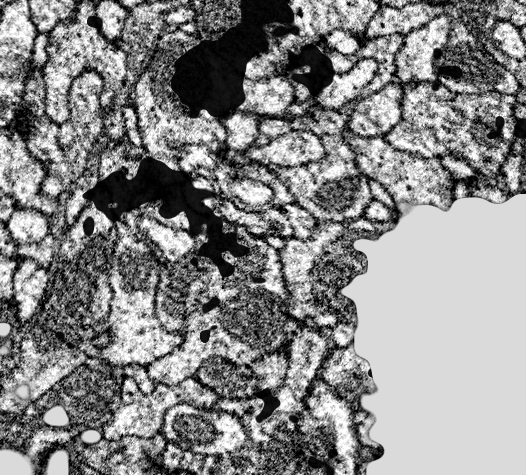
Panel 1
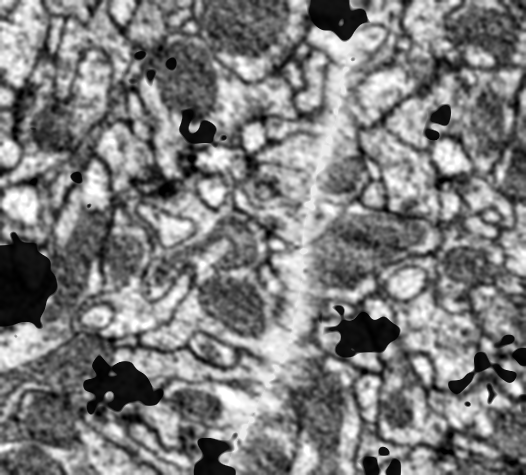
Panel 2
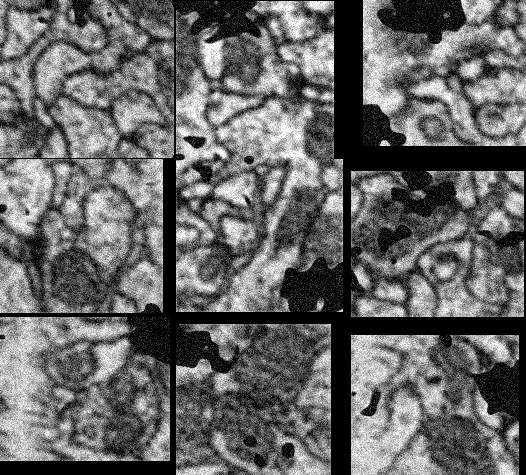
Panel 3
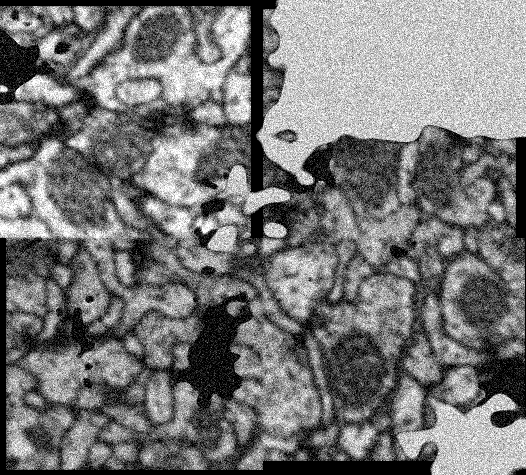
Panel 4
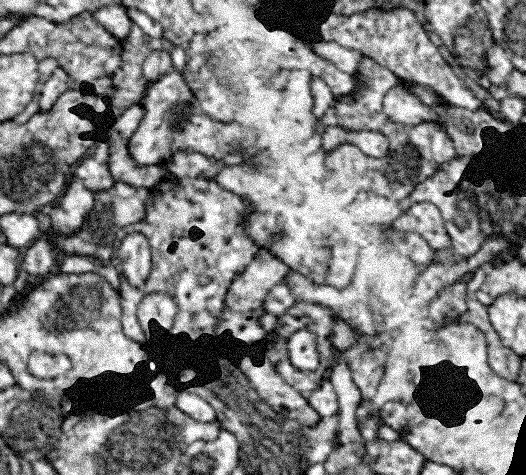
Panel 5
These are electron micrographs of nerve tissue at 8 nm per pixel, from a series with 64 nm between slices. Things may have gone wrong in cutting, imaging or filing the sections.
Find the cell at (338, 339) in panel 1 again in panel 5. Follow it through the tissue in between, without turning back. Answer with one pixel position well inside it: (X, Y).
(325, 400)

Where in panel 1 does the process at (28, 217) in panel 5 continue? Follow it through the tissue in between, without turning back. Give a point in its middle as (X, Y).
(22, 226)

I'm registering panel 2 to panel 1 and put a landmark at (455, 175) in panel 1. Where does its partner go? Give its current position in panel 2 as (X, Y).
(447, 169)

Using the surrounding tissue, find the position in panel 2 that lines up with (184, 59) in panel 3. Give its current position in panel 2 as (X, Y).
(335, 404)

